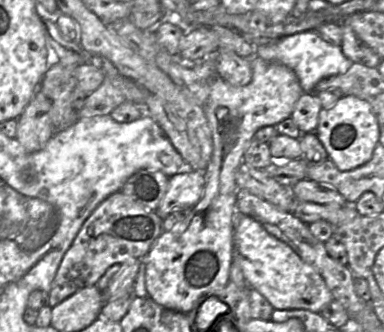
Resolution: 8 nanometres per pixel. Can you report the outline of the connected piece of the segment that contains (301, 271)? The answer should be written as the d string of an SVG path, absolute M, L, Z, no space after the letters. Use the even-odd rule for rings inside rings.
M244 215L234 228L233 259L239 263L247 285L276 310L306 310L320 314L333 301L329 289L315 268L249 216Z

